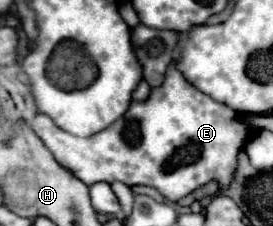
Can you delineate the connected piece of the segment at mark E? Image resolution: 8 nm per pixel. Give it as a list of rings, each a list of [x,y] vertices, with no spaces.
[[[173,60],[165,82],[153,88],[147,100],[131,102],[119,120],[93,136],[73,136],[55,126],[45,114],[37,114],[31,128],[53,152],[55,160],[87,186],[95,182],[111,184],[115,180],[127,186],[145,184],[157,188],[171,202],[179,202],[211,180],[225,190],[231,186],[239,166],[239,152],[253,132],[249,120],[257,114],[239,114],[193,88],[179,72],[177,62],[179,60]]]

